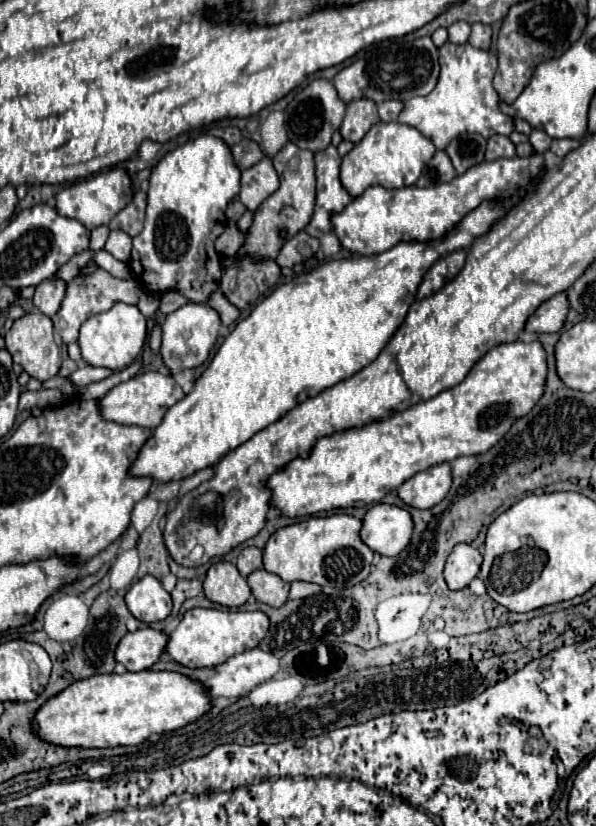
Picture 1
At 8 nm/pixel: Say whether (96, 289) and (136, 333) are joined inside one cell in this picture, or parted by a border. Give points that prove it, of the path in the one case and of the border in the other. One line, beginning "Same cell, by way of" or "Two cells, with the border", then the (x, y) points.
Two cells, with the border (77, 342), (80, 327), (92, 315), (109, 311), (114, 305), (121, 302), (138, 306)

